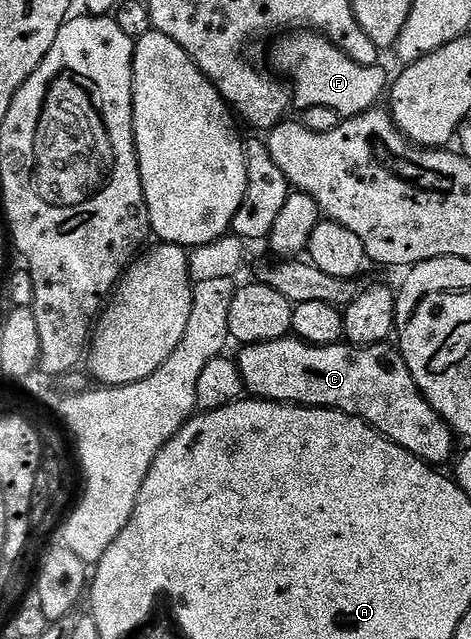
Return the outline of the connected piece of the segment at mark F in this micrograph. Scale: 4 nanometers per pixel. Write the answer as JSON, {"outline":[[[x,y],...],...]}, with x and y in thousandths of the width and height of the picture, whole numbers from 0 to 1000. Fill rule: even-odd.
{"outline":[[[614,49],[590,56],[571,77],[577,113],[599,122],[622,125],[626,164],[645,174],[660,167],[703,167],[720,174],[728,186],[760,183],[803,163],[820,150],[830,133],[830,121],[809,110],[807,100],[764,102],[754,99],[720,74],[711,74],[679,52],[662,49]],[[605,119],[605,121],[603,121]],[[631,150],[631,158],[628,152]]]}

